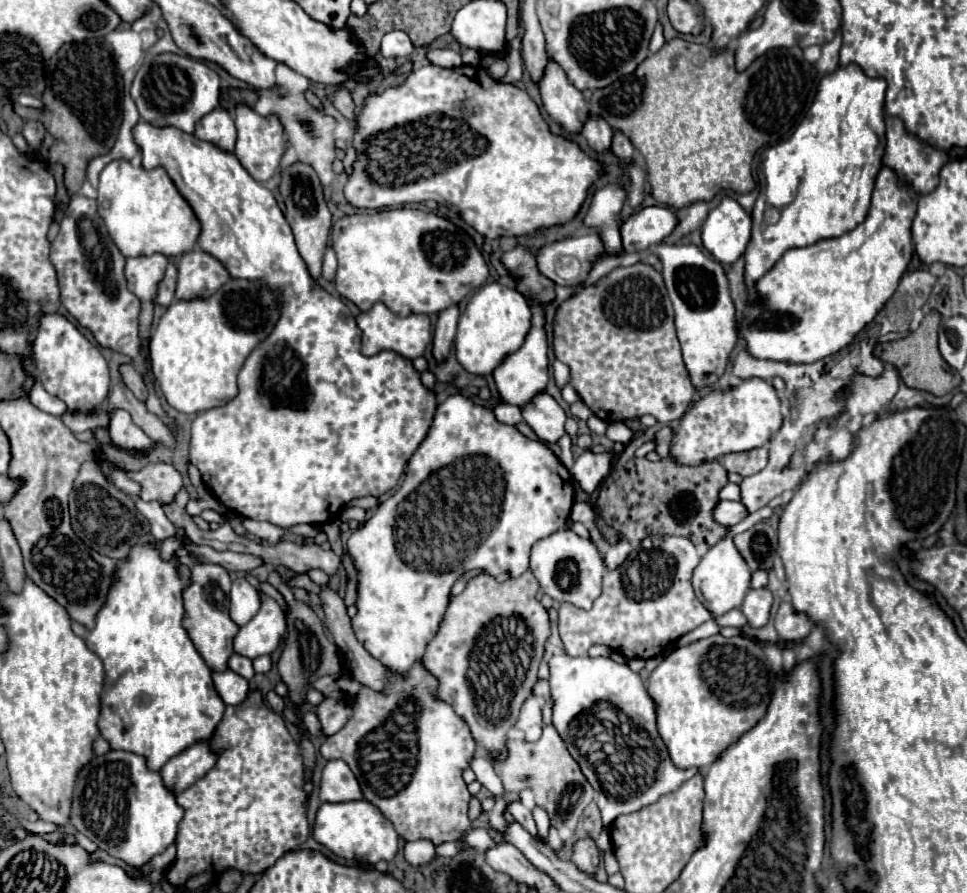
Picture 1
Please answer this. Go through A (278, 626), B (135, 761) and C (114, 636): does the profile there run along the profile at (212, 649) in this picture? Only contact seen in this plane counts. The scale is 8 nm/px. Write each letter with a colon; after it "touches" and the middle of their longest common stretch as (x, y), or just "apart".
A: touches (232, 641)
B: apart
C: touches (184, 611)

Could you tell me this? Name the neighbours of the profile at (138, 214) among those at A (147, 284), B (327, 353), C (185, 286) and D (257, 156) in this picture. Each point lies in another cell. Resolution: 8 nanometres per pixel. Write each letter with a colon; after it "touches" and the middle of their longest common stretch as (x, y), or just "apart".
A: touches (150, 255)
B: touches (182, 196)
C: touches (188, 251)
D: apart

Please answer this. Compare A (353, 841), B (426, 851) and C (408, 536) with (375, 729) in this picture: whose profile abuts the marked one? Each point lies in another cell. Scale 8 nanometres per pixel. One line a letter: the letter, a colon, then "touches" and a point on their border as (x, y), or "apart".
A: touches (383, 815)
B: touches (423, 839)
C: touches (408, 671)

